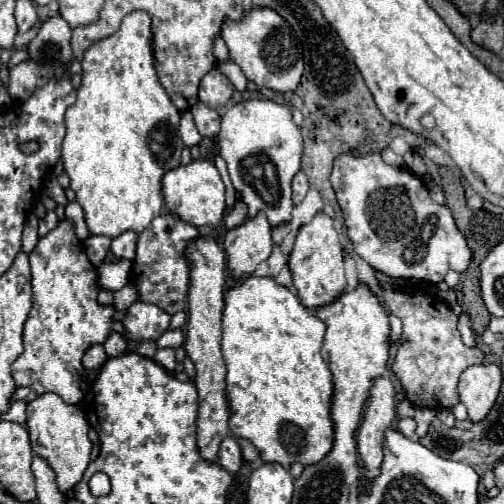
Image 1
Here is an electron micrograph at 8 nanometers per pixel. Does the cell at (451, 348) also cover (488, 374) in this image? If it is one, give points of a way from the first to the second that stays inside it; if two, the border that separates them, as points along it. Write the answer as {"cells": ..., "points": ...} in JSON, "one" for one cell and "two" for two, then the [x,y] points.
{"cells":"two","points":[[460,402],[459,394],[457,391],[457,385],[461,373],[463,373],[465,369],[468,369],[473,365],[484,364]]}

